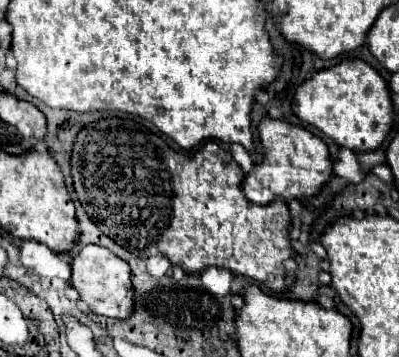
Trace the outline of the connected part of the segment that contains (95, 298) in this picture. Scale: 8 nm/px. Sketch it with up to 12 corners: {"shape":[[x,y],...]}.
{"shape":[[88,244],[70,284],[94,314],[130,316],[130,266]]}

